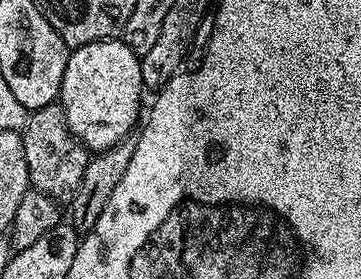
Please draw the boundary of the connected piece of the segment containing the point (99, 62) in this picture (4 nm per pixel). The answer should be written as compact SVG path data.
M118 37L77 46L68 53L61 105L67 127L88 151L113 148L136 129L141 118L139 101L145 95L139 59Z

